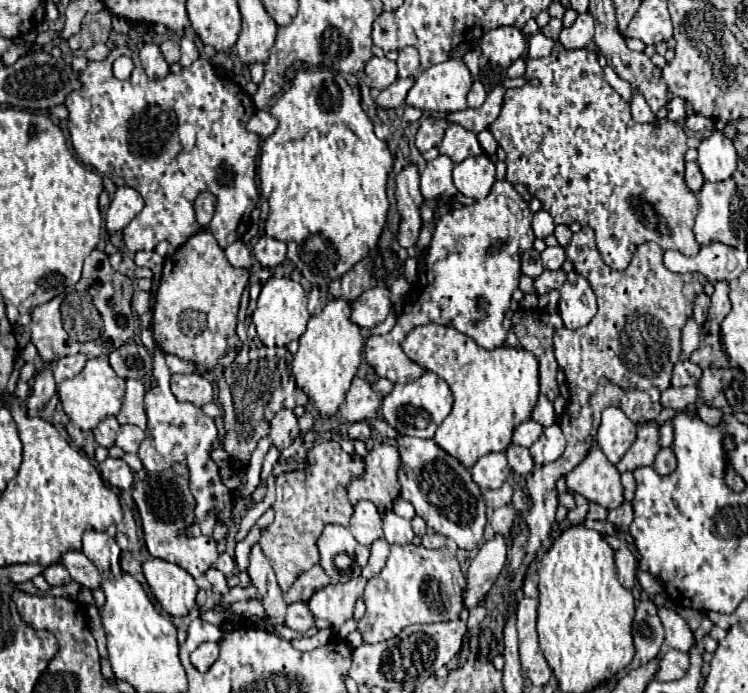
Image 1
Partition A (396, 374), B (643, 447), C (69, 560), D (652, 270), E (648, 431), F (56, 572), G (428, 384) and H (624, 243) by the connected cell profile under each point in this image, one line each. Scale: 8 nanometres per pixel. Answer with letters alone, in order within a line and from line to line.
A
B E
C
D
F
G
H

